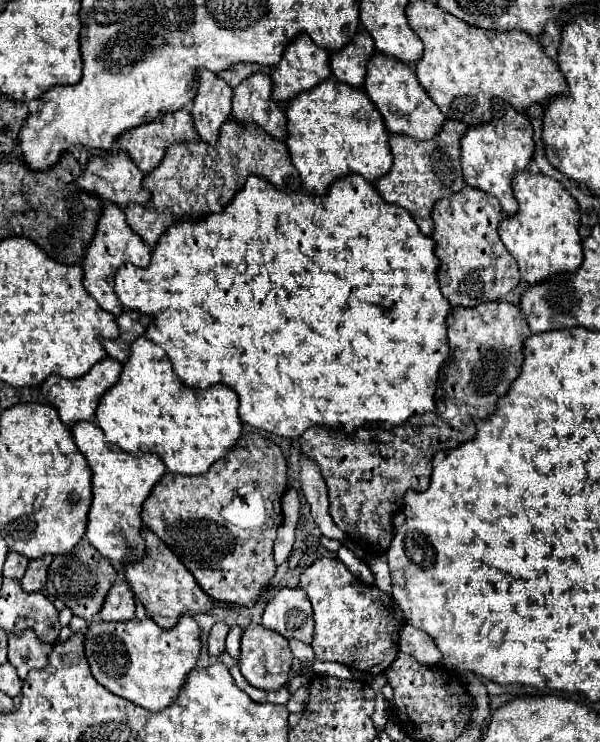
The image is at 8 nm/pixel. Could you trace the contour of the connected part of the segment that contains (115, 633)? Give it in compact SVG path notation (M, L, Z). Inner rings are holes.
M182 616L172 630L164 630L152 618L130 622L96 622L86 634L86 656L92 676L112 694L122 696L150 712L170 706L188 672L200 656L200 630L192 616Z

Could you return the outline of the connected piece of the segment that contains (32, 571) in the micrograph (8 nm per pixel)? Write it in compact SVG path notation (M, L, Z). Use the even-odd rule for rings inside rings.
M46 554L44 558L38 558L38 560L30 560L28 564L28 570L24 574L24 578L20 580L20 586L26 590L26 592L40 592L46 588L46 582L48 582L48 566L52 562L52 556Z

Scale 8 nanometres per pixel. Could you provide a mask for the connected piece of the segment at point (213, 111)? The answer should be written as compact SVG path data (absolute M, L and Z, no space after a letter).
M202 70L198 76L200 86L194 98L192 118L202 142L214 146L218 142L220 126L230 120L232 88L208 70Z

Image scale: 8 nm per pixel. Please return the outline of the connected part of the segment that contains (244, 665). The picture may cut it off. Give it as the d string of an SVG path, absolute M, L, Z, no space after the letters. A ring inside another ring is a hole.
M250 624L242 634L240 646L240 672L242 676L260 690L280 690L288 682L288 672L292 668L292 652L288 648L288 640L272 630L266 630L260 624Z

